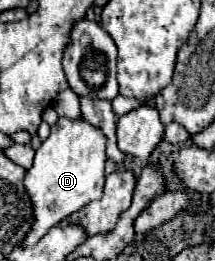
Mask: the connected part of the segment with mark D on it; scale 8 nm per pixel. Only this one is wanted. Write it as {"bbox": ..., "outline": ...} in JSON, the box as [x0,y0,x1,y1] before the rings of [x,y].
{"bbox":[21,117,107,245],"outline":[[[59,117],[59,121],[51,127],[51,135],[37,149],[33,167],[25,175],[25,189],[33,201],[35,223],[21,245],[35,245],[53,225],[61,223],[73,211],[79,211],[89,201],[95,201],[103,195],[107,161],[105,145],[107,137],[101,127],[91,125],[83,117]]]}

